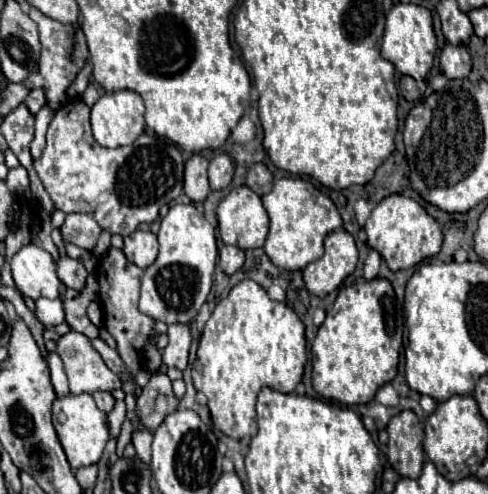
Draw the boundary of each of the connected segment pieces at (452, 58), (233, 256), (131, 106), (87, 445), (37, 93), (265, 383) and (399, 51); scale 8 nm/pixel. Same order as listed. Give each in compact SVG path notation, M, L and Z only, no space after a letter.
M447 43L441 51L441 69L449 79L465 79L471 73L471 55L467 45Z
M223 245L219 251L219 267L227 273L233 275L237 269L241 269L245 263L245 253L239 247L233 245Z
M135 91L105 93L91 107L93 137L103 147L131 145L145 131L143 113L143 99Z
M89 393L83 395L67 395L59 397L53 403L53 425L59 435L59 441L65 449L67 461L73 469L93 465L101 459L103 449L109 439L109 425L107 425L107 415L97 409L93 397Z
M31 89L31 95L27 97L27 101L25 101L25 105L29 107L29 111L35 115L43 105L47 103L47 99L45 99L45 91L41 91L41 89Z
M251 279L239 281L231 289L231 293L217 303L215 311L211 313L199 341L197 359L193 363L195 389L207 395L209 399L207 407L211 411L215 425L233 439L253 437L257 433L255 410L257 393L263 387L291 393L303 377L303 369L307 362L306 347L305 325L289 305L269 299L267 291Z
M397 3L389 13L387 13L387 23L385 23L385 35L381 43L381 55L395 65L397 71L403 75L413 77L417 83L423 83L427 73L433 67L435 61L435 51L437 51L437 37L433 31L431 23L431 13L413 3Z

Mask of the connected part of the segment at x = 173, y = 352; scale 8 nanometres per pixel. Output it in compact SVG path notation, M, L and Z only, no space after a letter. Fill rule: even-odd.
M173 323L169 325L169 345L163 351L163 363L167 367L185 369L187 367L187 355L191 345L191 325Z

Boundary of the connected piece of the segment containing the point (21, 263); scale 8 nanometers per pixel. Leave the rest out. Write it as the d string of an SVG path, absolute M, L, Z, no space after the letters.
M35 243L21 247L21 251L11 259L11 273L17 289L31 297L59 297L59 277L55 273L53 257Z

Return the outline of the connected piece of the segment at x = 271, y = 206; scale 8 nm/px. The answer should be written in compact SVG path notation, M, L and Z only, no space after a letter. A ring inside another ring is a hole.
M301 177L277 179L271 193L263 197L263 205L271 219L265 253L277 267L287 271L303 269L313 259L319 259L323 255L325 237L333 229L343 227L343 219L335 203L327 195L323 195L311 181Z

